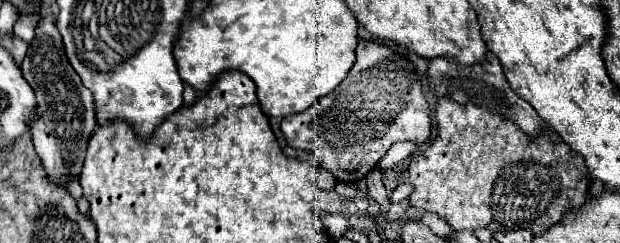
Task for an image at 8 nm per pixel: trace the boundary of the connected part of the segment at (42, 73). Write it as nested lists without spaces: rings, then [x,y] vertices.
[[[45,16],[37,24],[35,38],[29,44],[21,70],[37,98],[37,114],[33,118],[31,130],[35,150],[51,180],[63,184],[61,176],[65,176],[67,172],[79,176],[81,164],[85,160],[87,142],[93,128],[97,126],[97,118],[93,110],[91,90],[83,86],[79,74],[73,70],[73,66],[65,56],[55,16]]]

